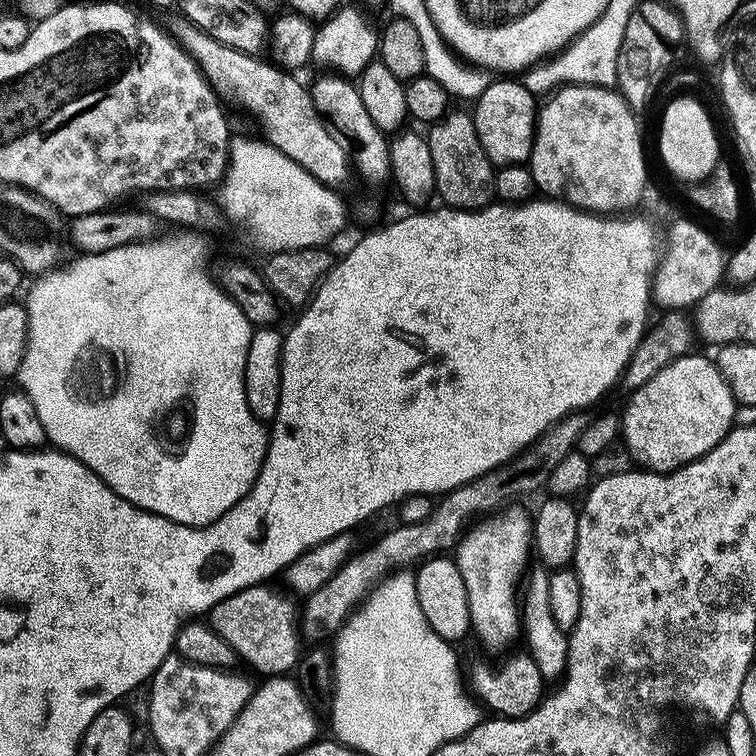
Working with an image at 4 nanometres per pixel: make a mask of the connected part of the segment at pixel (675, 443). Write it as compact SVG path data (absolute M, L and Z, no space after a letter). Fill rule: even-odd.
M689 354L663 368L650 382L631 393L628 409L622 412L622 444L628 448L641 469L667 474L678 472L686 464L693 464L710 454L732 431L737 423L738 405L730 386L722 378L715 363L704 356Z

